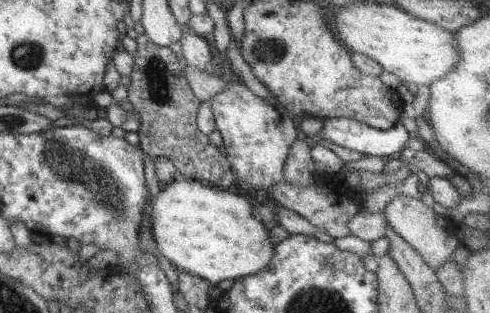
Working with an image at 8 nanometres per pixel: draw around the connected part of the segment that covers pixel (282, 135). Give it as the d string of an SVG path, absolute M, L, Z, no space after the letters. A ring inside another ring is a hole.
M226 82L226 90L216 94L210 99L210 103L212 103L216 129L222 133L223 145L226 154L228 154L227 159L232 165L235 176L242 178L248 186L252 186L264 197L268 188L284 183L284 166L292 143L298 138L298 128L296 128L298 121L287 112L266 103L262 97L254 94L244 83Z

